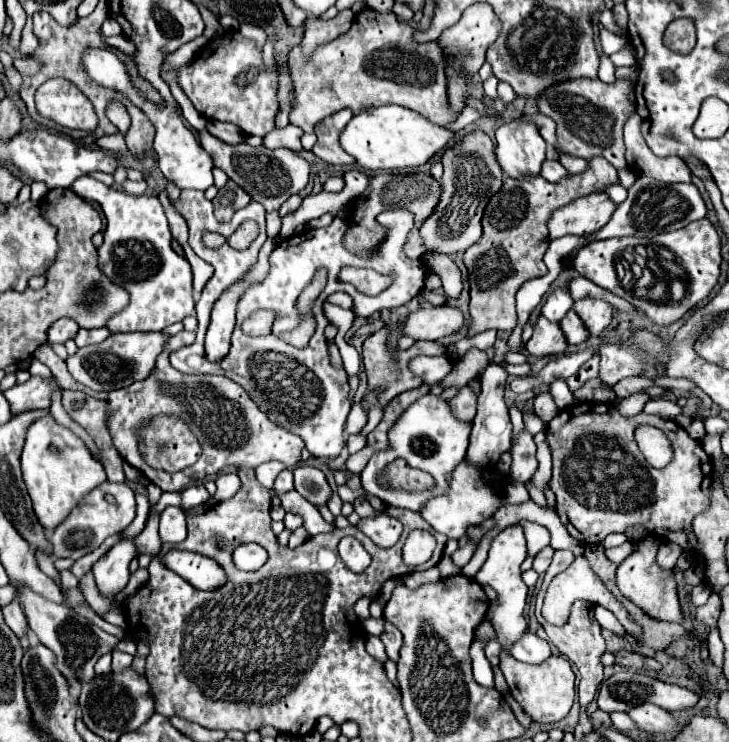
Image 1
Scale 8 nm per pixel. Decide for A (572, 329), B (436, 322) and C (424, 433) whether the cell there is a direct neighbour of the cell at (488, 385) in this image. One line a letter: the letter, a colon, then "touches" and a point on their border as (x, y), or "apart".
A: apart
B: apart
C: touches (468, 440)

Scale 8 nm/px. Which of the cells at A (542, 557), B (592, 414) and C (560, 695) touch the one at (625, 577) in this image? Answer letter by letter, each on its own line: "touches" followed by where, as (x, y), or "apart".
A: apart
B: touches (655, 536)
C: apart

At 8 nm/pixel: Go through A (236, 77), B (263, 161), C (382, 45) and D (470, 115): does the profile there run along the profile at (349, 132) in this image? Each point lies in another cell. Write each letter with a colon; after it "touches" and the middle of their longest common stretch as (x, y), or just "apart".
A: apart
B: apart
C: touches (403, 107)
D: touches (451, 130)

